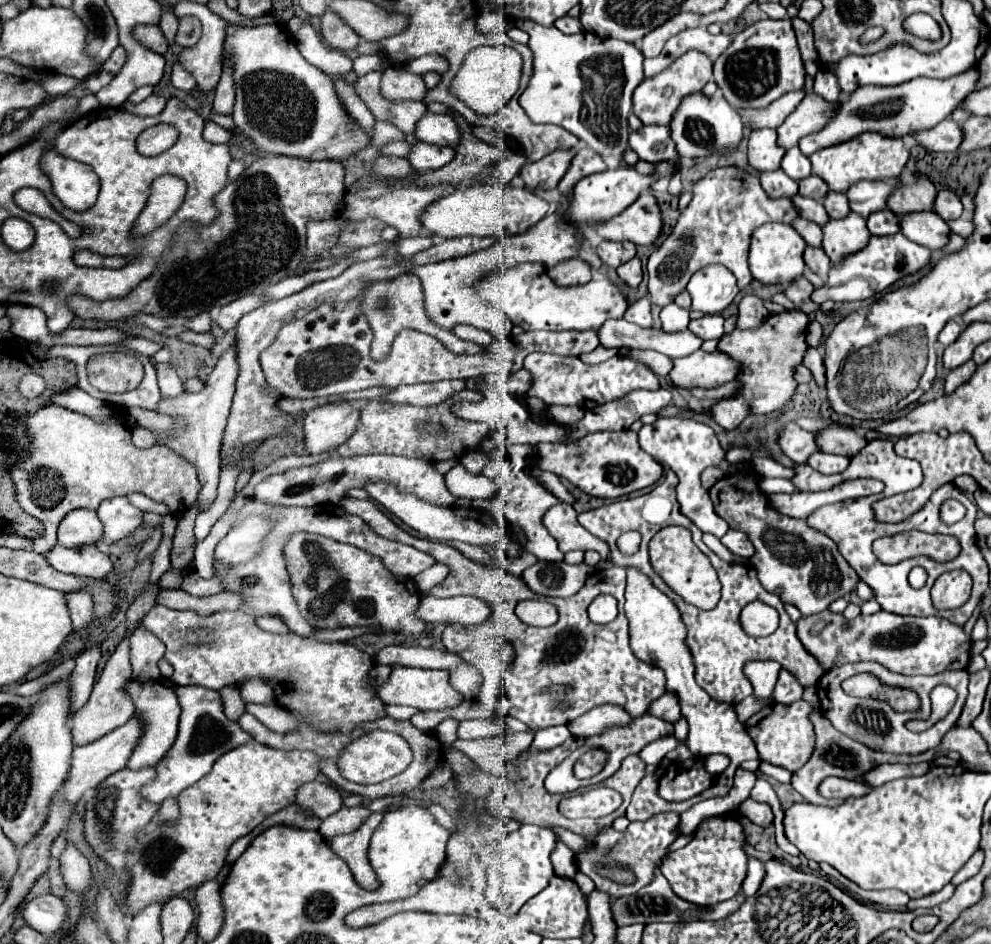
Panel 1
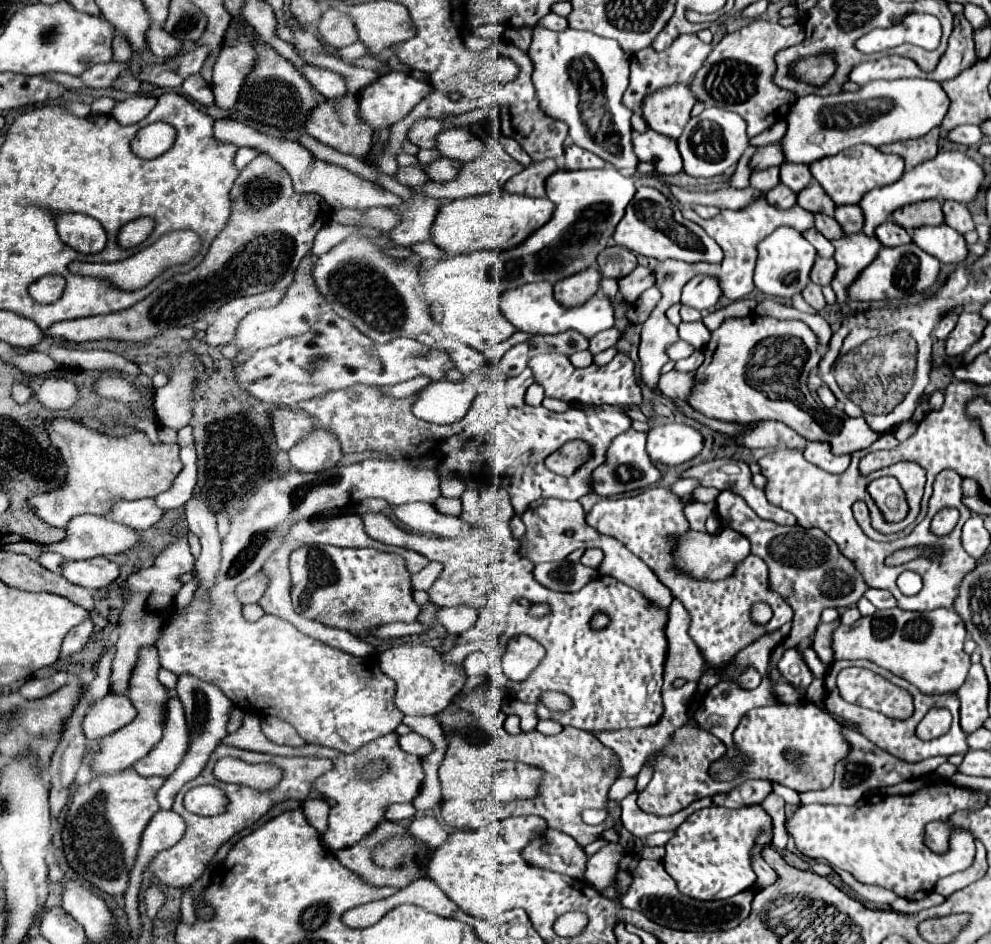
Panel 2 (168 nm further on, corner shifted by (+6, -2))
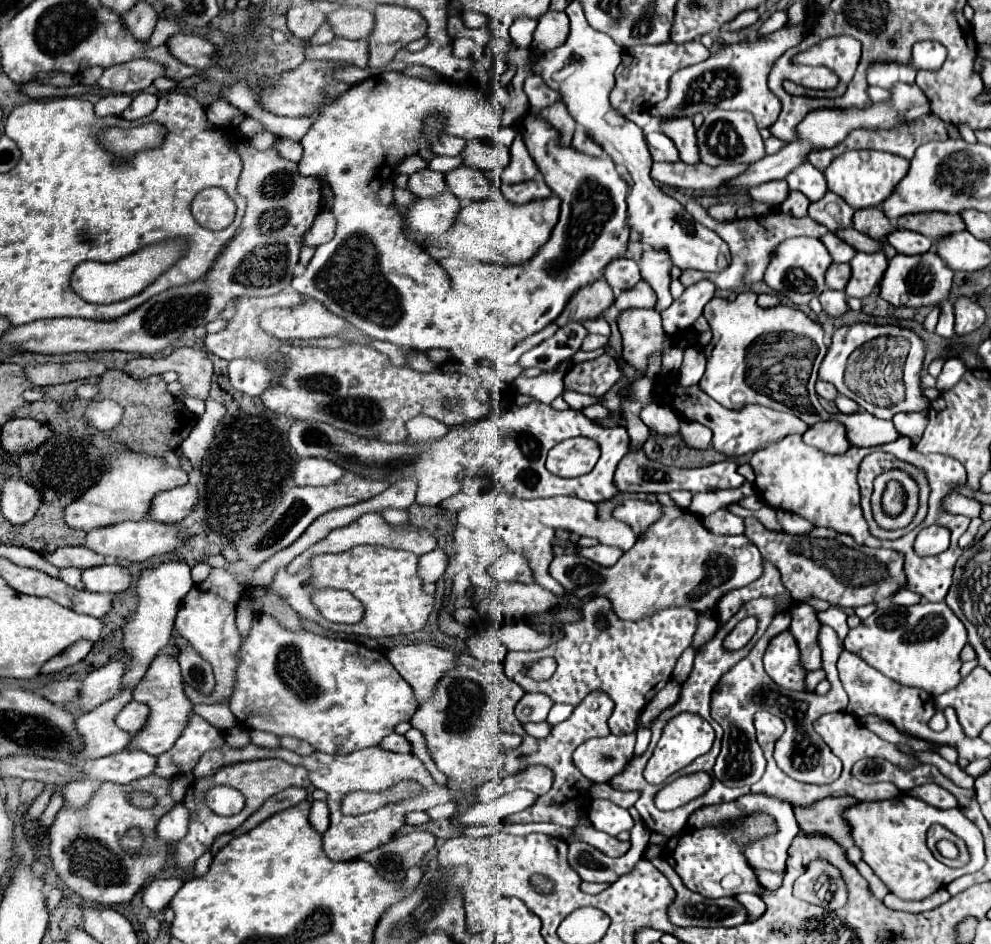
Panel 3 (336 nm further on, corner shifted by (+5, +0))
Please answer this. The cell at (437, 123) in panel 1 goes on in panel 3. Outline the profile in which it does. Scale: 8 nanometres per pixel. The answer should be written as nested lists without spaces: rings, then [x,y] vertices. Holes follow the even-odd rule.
[[[469,140],[465,150],[461,152],[463,164],[471,168],[479,168],[483,172],[503,172],[509,160],[509,148],[499,142],[487,142],[487,140]]]

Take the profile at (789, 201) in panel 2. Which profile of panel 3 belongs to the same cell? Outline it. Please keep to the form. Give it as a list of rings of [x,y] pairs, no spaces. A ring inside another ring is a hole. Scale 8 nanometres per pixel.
[[[789,192],[787,198],[781,202],[779,210],[781,212],[787,212],[791,216],[805,216],[807,214],[807,206],[809,206],[809,200],[801,194],[801,192]]]

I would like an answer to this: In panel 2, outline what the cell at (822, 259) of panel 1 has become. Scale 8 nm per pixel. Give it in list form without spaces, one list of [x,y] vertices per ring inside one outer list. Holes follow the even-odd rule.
[[[818,256],[816,264],[814,264],[812,272],[810,272],[810,278],[812,278],[812,282],[816,282],[820,286],[830,286],[834,274],[836,274],[836,262]]]

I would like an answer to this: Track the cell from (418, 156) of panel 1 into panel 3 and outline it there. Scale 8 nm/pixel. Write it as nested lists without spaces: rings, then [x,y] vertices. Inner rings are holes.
[[[459,166],[447,172],[445,184],[459,200],[485,200],[491,186],[481,170],[473,170],[469,166]]]

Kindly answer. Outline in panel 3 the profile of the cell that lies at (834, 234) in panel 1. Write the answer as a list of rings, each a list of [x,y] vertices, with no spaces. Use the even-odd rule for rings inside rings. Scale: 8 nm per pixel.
[[[857,252],[849,264],[851,264],[851,278],[845,288],[845,294],[853,298],[867,298],[869,294],[877,290],[879,276],[883,276],[887,268],[885,254],[883,252],[873,252],[873,254]]]

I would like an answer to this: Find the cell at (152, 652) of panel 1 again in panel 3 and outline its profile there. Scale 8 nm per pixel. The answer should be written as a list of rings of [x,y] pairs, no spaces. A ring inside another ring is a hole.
[[[169,654],[155,656],[155,660],[151,662],[147,670],[147,676],[143,676],[143,680],[135,686],[133,698],[149,706],[149,718],[145,726],[137,734],[131,736],[131,742],[125,750],[143,750],[151,756],[159,756],[175,744],[175,740],[179,738],[181,730],[187,724],[187,716],[193,712],[193,704],[183,692],[183,678],[181,678],[177,660]]]

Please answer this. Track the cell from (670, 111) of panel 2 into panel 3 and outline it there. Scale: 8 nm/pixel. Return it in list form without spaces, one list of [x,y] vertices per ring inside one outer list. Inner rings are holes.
[[[667,118],[661,122],[661,132],[671,138],[681,154],[681,160],[687,164],[699,162],[699,154],[695,148],[695,126],[691,118]]]

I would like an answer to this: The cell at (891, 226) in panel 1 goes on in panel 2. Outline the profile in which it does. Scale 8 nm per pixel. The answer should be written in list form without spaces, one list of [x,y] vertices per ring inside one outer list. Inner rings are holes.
[[[888,220],[876,228],[876,238],[882,242],[882,246],[890,246],[890,248],[904,246],[904,244],[912,242],[912,236],[892,220]]]

